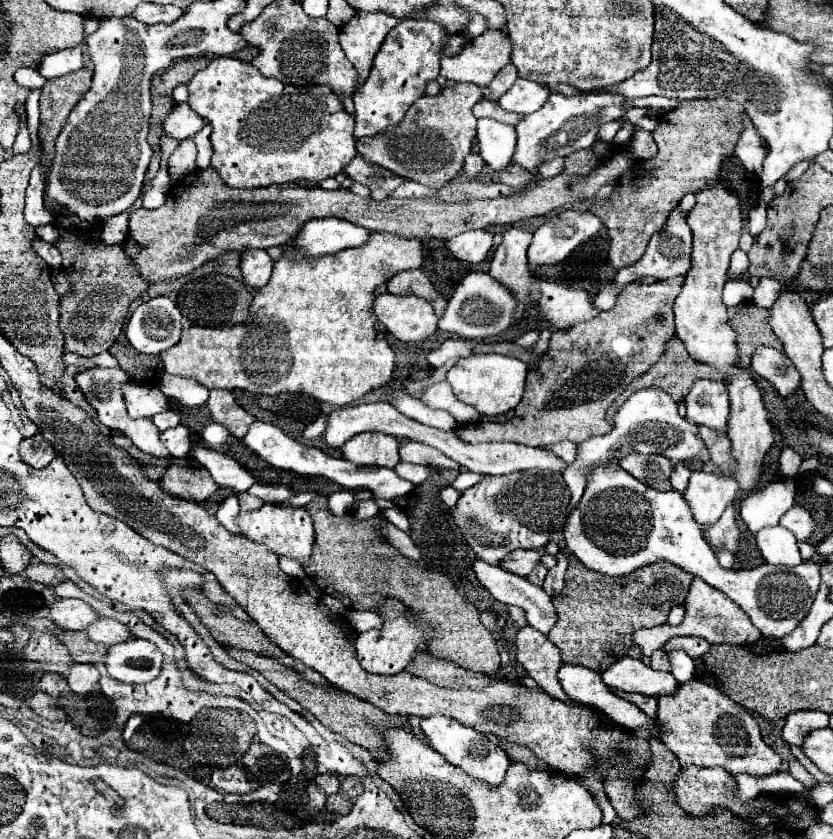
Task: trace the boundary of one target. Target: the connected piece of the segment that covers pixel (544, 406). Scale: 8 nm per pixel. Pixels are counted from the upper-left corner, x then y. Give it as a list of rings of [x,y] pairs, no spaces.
[[[684,276],[652,282],[652,284],[632,282],[618,294],[616,304],[610,310],[594,316],[594,320],[582,322],[568,330],[554,330],[548,352],[540,358],[534,370],[528,372],[526,392],[514,412],[514,418],[510,418],[504,424],[476,422],[468,426],[460,426],[456,430],[458,438],[464,442],[518,442],[526,446],[542,446],[542,444],[554,444],[562,440],[572,440],[574,444],[580,444],[592,436],[610,432],[612,424],[604,420],[608,406],[624,392],[624,388],[636,376],[644,374],[650,366],[658,362],[658,358],[662,356],[664,344],[676,332],[672,304],[682,284],[684,284]]]

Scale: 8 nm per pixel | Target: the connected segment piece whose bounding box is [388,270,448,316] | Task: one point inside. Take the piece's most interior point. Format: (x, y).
(415, 281)

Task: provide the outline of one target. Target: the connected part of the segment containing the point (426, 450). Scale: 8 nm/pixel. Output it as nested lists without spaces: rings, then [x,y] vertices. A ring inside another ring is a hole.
[[[404,442],[400,446],[400,460],[412,462],[412,464],[428,464],[428,466],[436,466],[436,468],[454,470],[454,472],[462,470],[454,460],[446,458],[438,450],[426,446],[426,444],[420,444],[420,442]]]

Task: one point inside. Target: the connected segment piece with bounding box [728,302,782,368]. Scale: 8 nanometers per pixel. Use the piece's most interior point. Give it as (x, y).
(751, 324)

